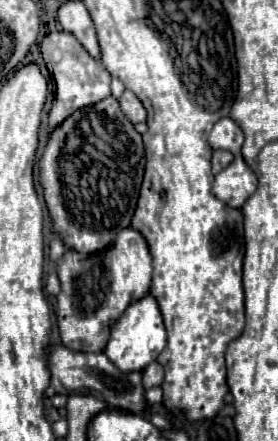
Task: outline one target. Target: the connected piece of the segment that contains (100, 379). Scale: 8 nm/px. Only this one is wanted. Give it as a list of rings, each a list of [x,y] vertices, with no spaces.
[[[55,344],[55,346],[49,346],[47,364],[51,368],[51,384],[45,392],[47,398],[53,398],[55,394],[71,396],[71,394],[89,394],[91,392],[93,396],[107,400],[109,404],[121,406],[125,410],[131,410],[135,414],[145,414],[145,410],[147,410],[141,374],[139,372],[123,374],[121,370],[115,368],[115,364],[103,352],[99,352],[99,354],[75,352],[63,344]]]

